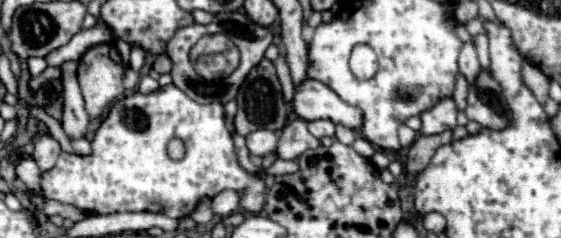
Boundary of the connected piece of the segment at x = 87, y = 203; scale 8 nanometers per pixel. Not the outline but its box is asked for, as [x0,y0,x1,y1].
[42,85,266,219]

